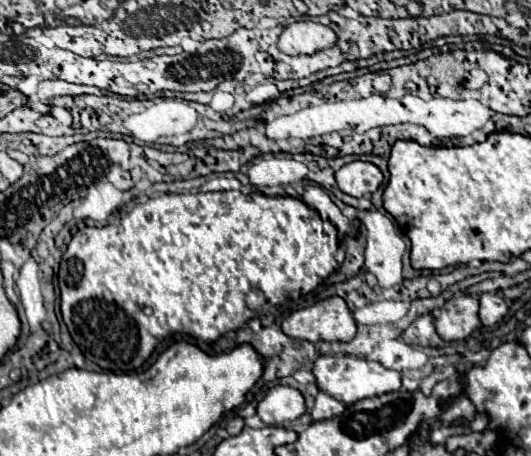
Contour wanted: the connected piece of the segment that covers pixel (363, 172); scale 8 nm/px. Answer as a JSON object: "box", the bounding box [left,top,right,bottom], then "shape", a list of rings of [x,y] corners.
{"box":[335,160,383,198],"shape":[[[355,160],[355,162],[349,162],[343,168],[339,168],[335,172],[335,180],[337,180],[341,192],[361,198],[361,196],[373,194],[381,186],[383,174],[375,164]]]}

